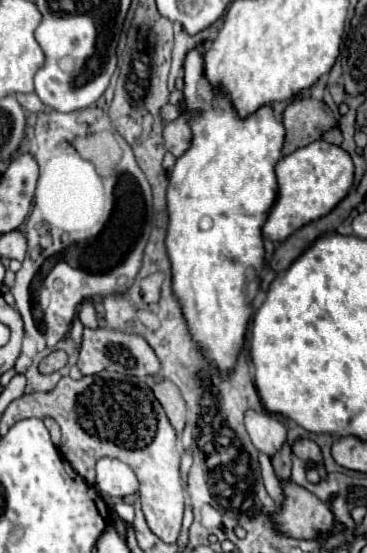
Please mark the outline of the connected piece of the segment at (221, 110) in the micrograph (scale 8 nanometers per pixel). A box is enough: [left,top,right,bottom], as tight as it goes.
[167,48,285,370]

